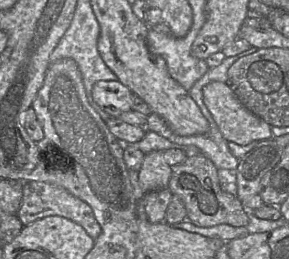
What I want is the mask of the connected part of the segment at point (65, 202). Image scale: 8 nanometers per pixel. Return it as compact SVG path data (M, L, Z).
M24 182L17 216L23 226L44 217L61 216L79 224L93 240L101 233L101 227L87 203L66 189L47 182Z

